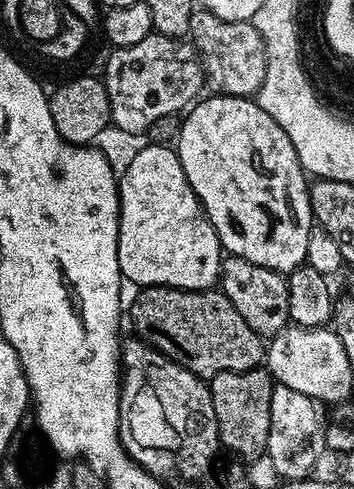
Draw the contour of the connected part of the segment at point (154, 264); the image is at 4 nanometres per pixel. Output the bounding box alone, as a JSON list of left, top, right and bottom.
[118,143,222,288]

